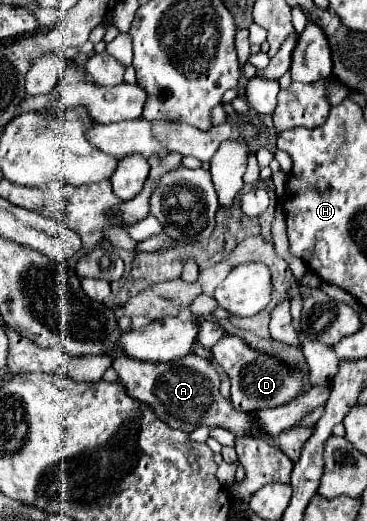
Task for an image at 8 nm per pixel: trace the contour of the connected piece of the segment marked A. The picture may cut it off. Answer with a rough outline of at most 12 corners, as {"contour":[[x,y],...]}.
{"contour":[[205,358],[113,360],[127,394],[171,428],[271,436],[221,396]]}

